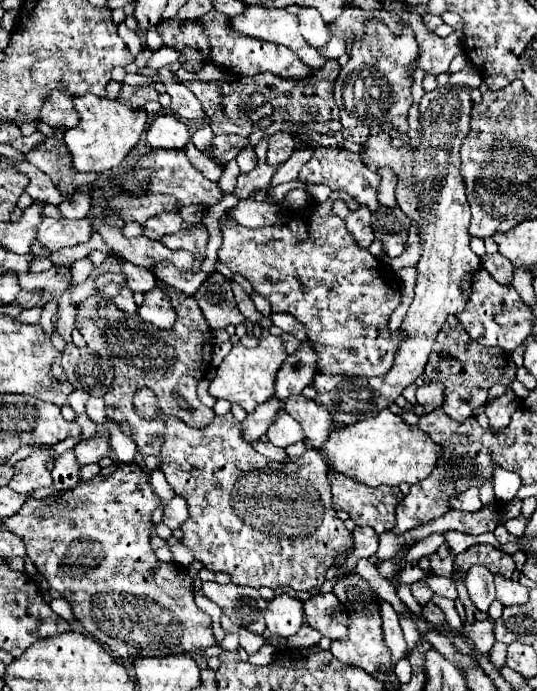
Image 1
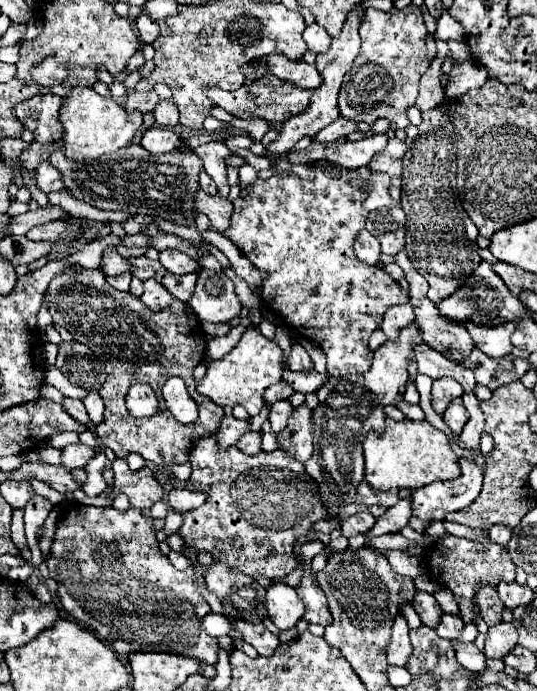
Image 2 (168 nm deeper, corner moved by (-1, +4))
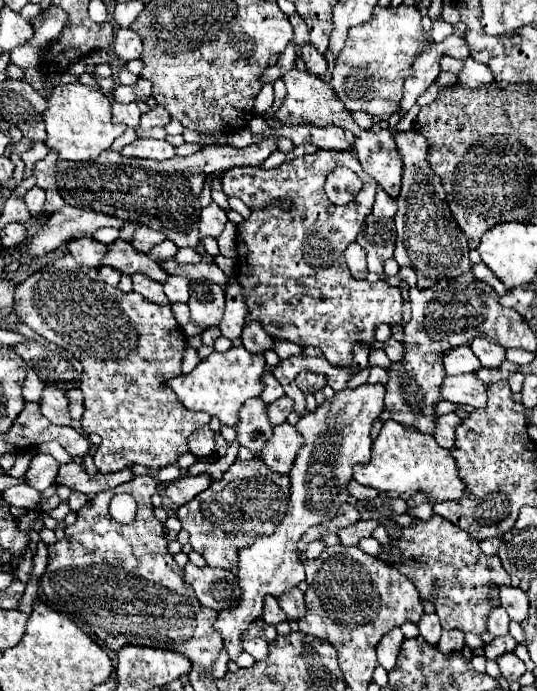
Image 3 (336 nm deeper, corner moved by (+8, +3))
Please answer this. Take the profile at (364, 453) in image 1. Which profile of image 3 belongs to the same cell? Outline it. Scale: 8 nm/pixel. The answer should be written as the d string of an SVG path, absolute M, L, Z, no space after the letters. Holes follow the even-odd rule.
M386 420L382 424L380 436L372 444L372 458L368 464L354 466L354 480L364 486L372 486L378 492L394 490L404 496L424 492L432 496L432 502L458 500L466 490L462 478L458 476L458 466L456 460L450 456L450 450L440 448L434 436L410 430L394 420Z

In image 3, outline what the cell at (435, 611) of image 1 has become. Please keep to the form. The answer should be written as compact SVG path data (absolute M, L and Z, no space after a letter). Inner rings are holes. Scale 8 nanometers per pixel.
M444 630L438 650L444 654L454 654L454 652L462 652L464 646L466 646L466 642L464 642L464 634L460 630Z

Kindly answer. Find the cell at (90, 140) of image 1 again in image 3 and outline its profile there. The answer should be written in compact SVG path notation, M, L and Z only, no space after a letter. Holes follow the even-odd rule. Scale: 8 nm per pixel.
M80 82L56 86L48 98L48 108L44 110L46 140L50 150L56 150L60 160L90 162L98 158L110 144L124 134L124 124L112 124L110 120L110 100L98 88L84 86Z

